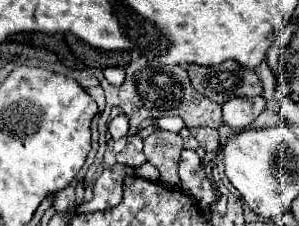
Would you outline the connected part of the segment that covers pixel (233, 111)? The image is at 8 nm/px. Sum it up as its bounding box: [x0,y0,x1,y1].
[223,96,265,132]

